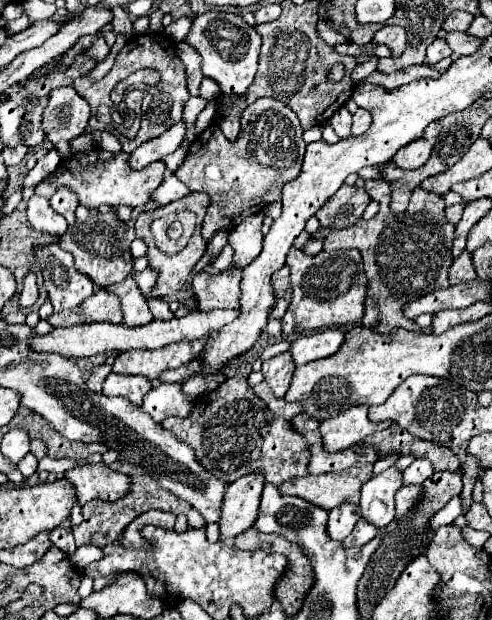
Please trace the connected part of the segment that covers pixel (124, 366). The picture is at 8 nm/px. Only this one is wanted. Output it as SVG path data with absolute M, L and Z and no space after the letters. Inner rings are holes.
M196 341L196 343L172 343L162 349L154 351L144 351L144 349L132 349L124 351L116 357L114 361L114 373L124 373L124 375L142 375L146 379L158 381L162 371L166 369L176 369L188 361L192 361L196 355L202 353L202 347L206 343Z

